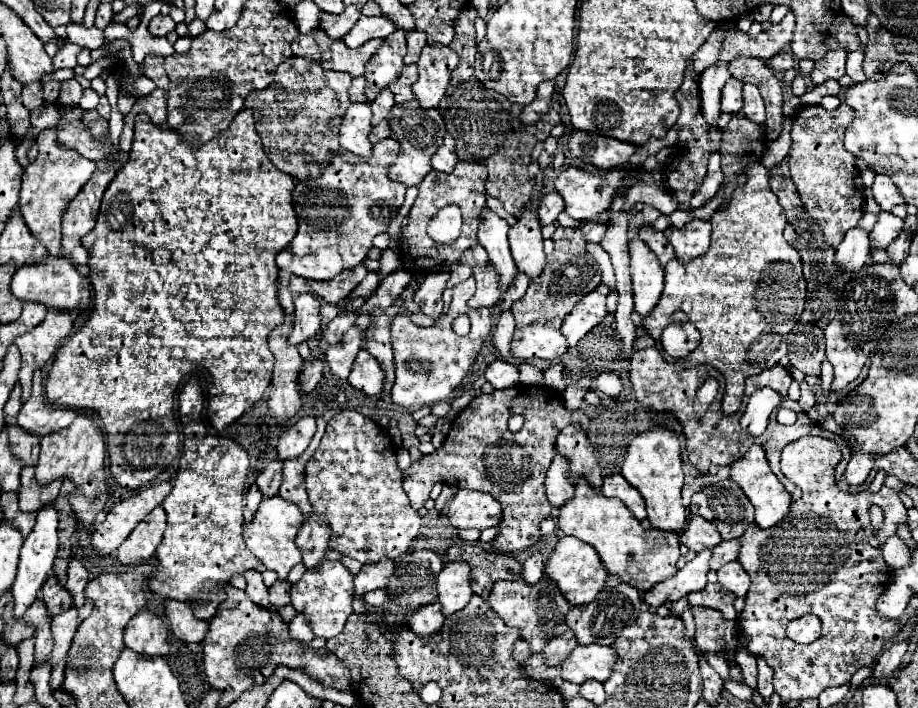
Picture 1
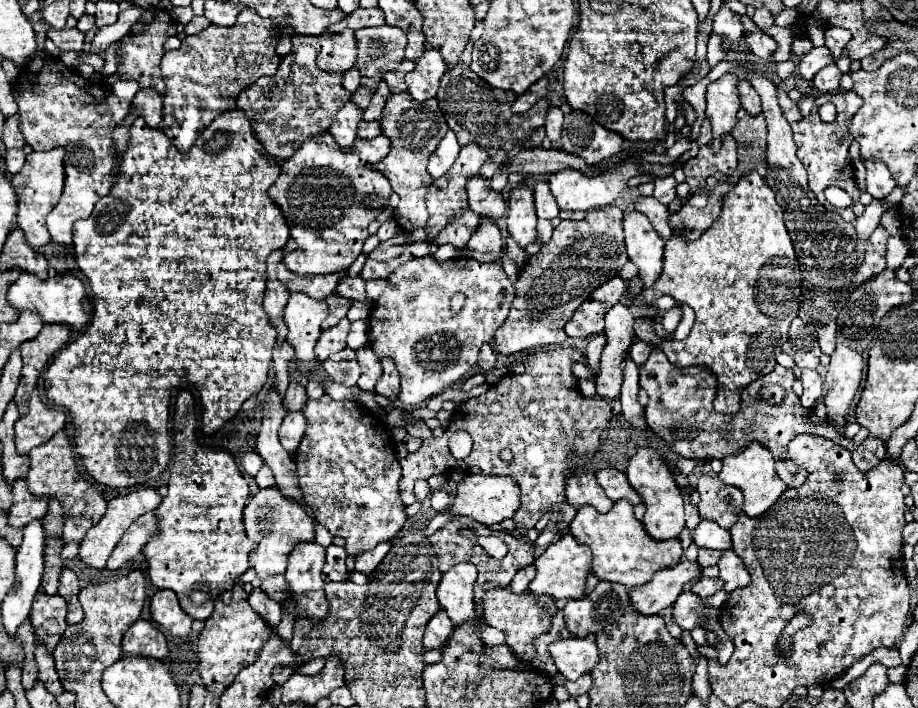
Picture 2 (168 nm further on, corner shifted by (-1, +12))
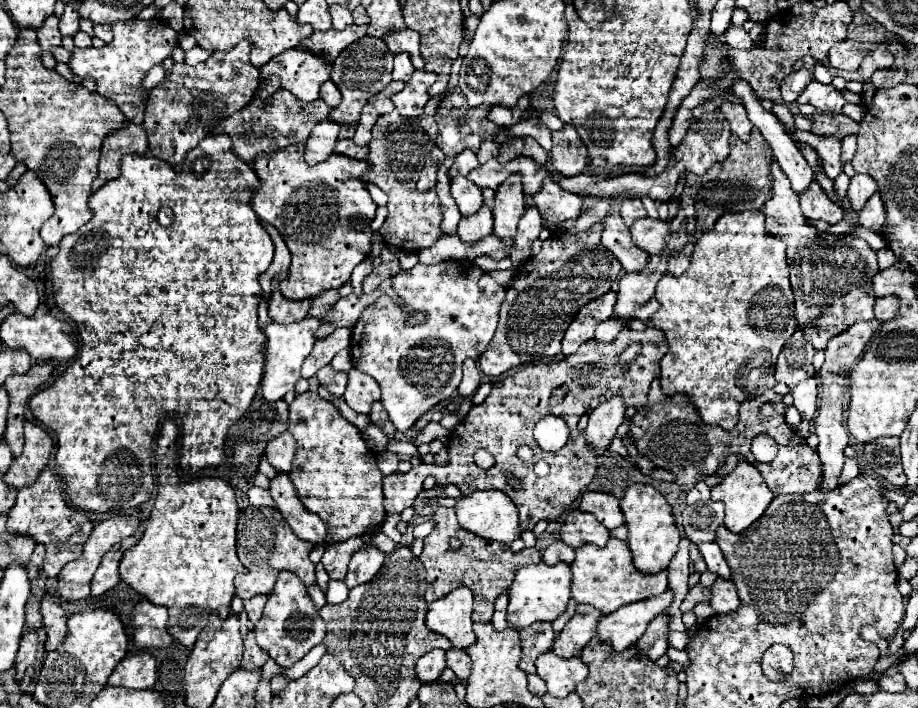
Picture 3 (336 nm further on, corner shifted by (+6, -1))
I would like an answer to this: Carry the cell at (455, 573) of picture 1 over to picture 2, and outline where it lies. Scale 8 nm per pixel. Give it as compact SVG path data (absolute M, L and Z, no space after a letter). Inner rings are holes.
M459 563L451 571L443 573L437 587L437 601L447 611L453 625L473 623L477 609L473 601L473 585L477 581L477 569L471 563Z

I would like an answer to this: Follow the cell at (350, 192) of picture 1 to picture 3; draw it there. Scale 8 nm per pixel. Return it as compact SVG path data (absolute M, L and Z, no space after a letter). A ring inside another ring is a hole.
M292 144L274 156L260 156L252 164L256 174L260 176L260 192L252 198L252 210L256 212L258 220L264 224L272 224L280 236L284 236L286 246L292 254L292 264L286 280L280 280L280 292L286 298L302 300L302 298L314 298L324 290L340 288L350 280L352 270L364 262L370 254L370 240L372 230L370 224L376 214L376 202L370 198L370 192L366 190L364 172L368 170L368 160L354 160L342 154L332 154L326 162L320 164L306 164L304 160L306 144Z

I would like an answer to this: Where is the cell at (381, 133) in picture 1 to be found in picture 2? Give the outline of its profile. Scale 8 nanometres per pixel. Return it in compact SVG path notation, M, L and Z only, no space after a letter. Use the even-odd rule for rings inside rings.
M361 121L357 135L359 135L361 139L373 139L373 137L381 135L381 125L379 125L379 121Z

